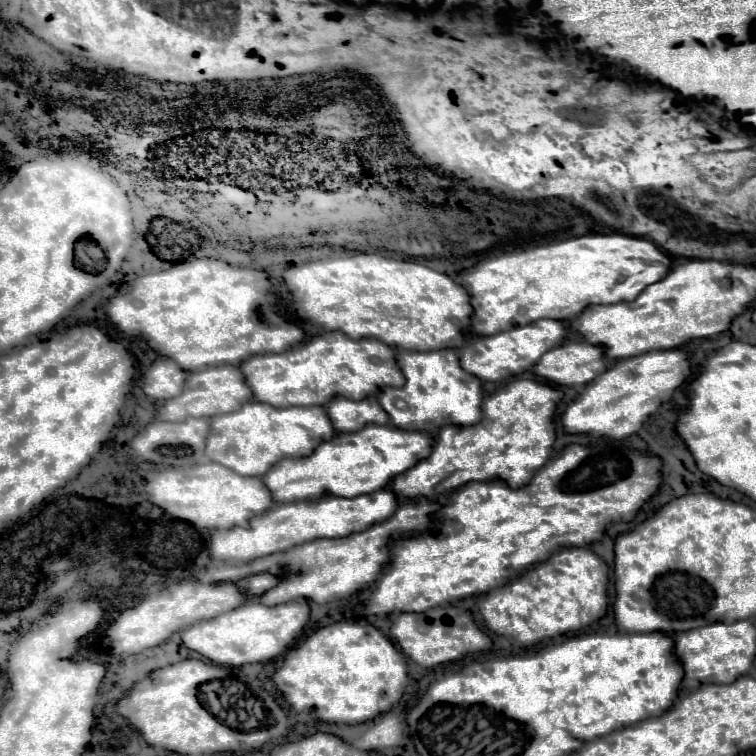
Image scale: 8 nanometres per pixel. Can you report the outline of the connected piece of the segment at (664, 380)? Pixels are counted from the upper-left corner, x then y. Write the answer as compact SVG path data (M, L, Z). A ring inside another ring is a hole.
M683 350L645 352L641 356L615 362L607 372L589 382L581 396L577 396L561 414L561 426L567 434L605 436L611 440L623 440L633 432L639 432L641 424L653 414L665 400L671 398L677 386L689 376L689 362Z

